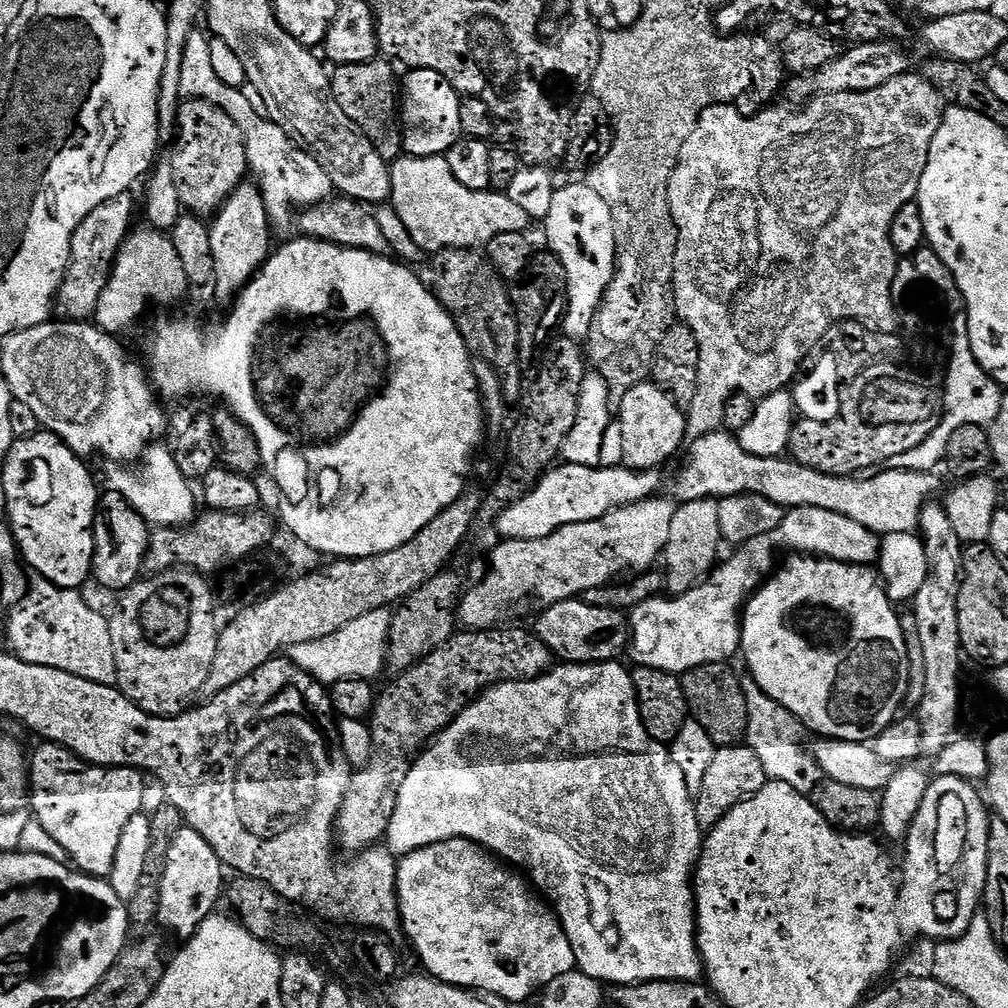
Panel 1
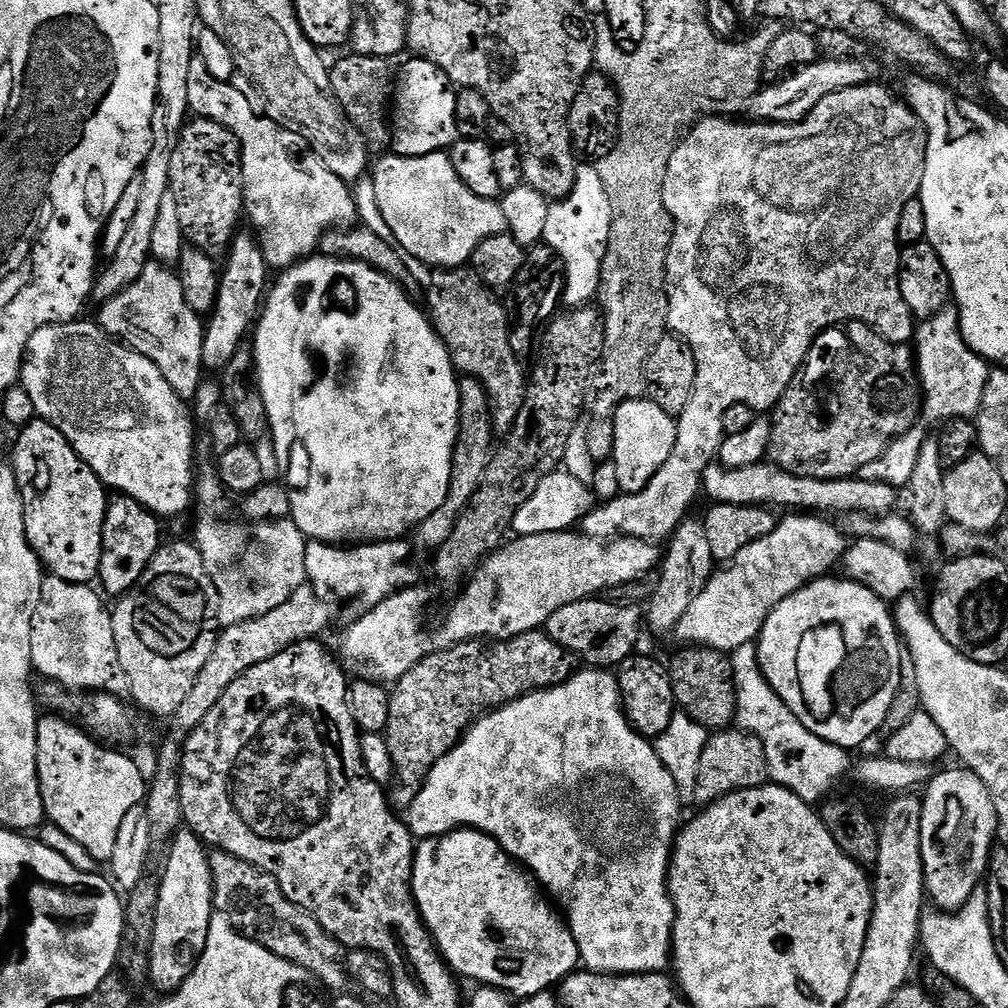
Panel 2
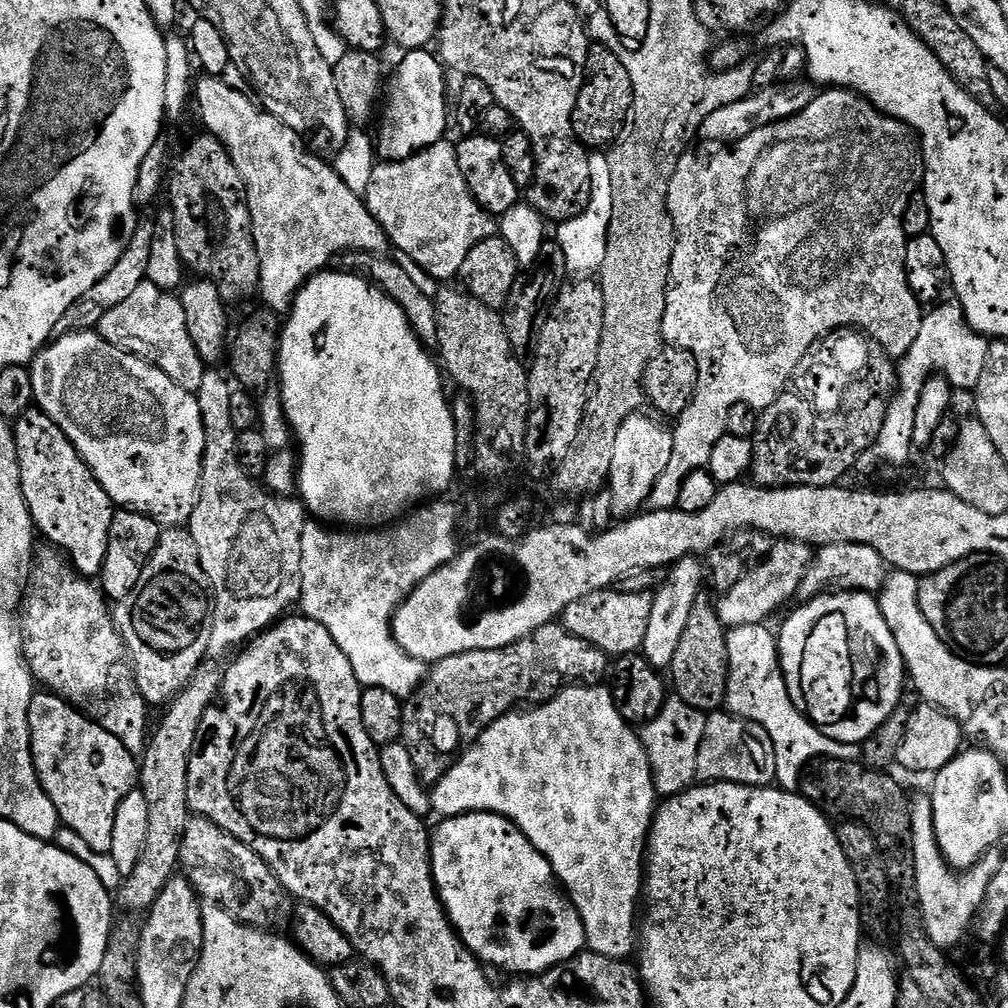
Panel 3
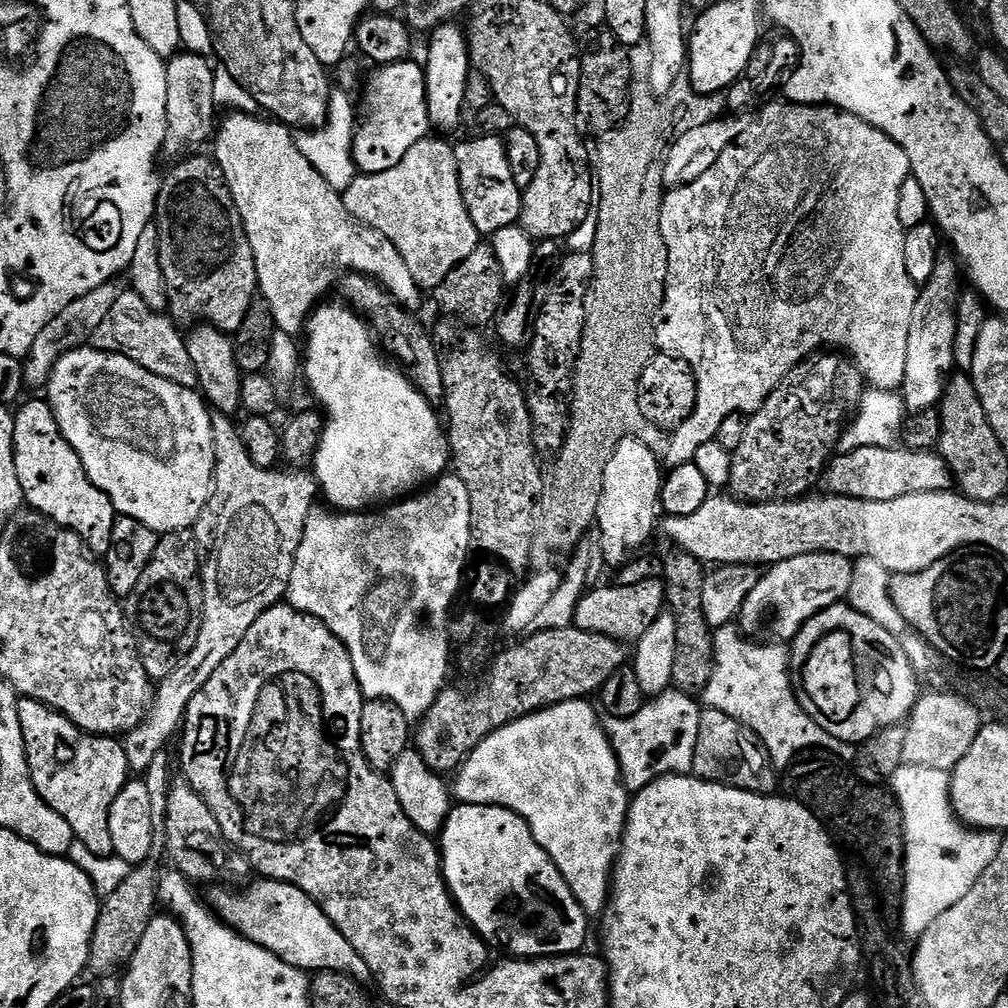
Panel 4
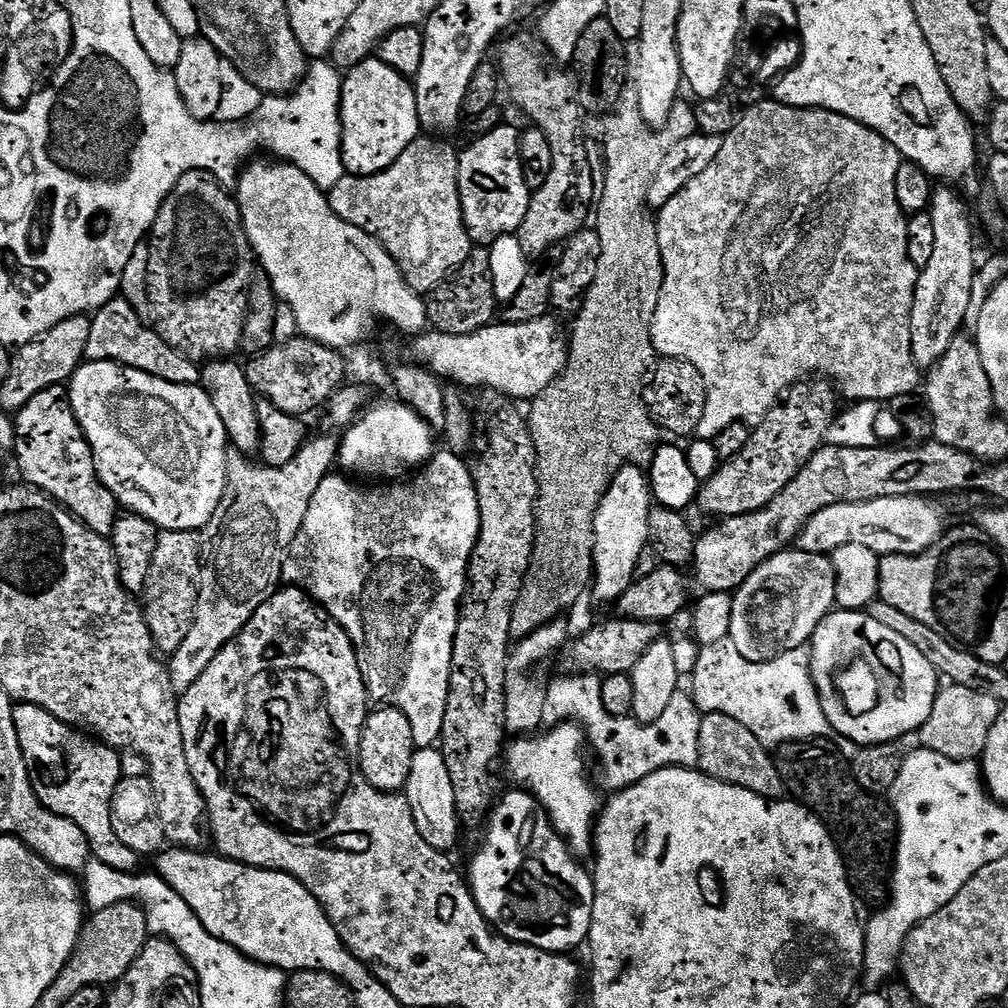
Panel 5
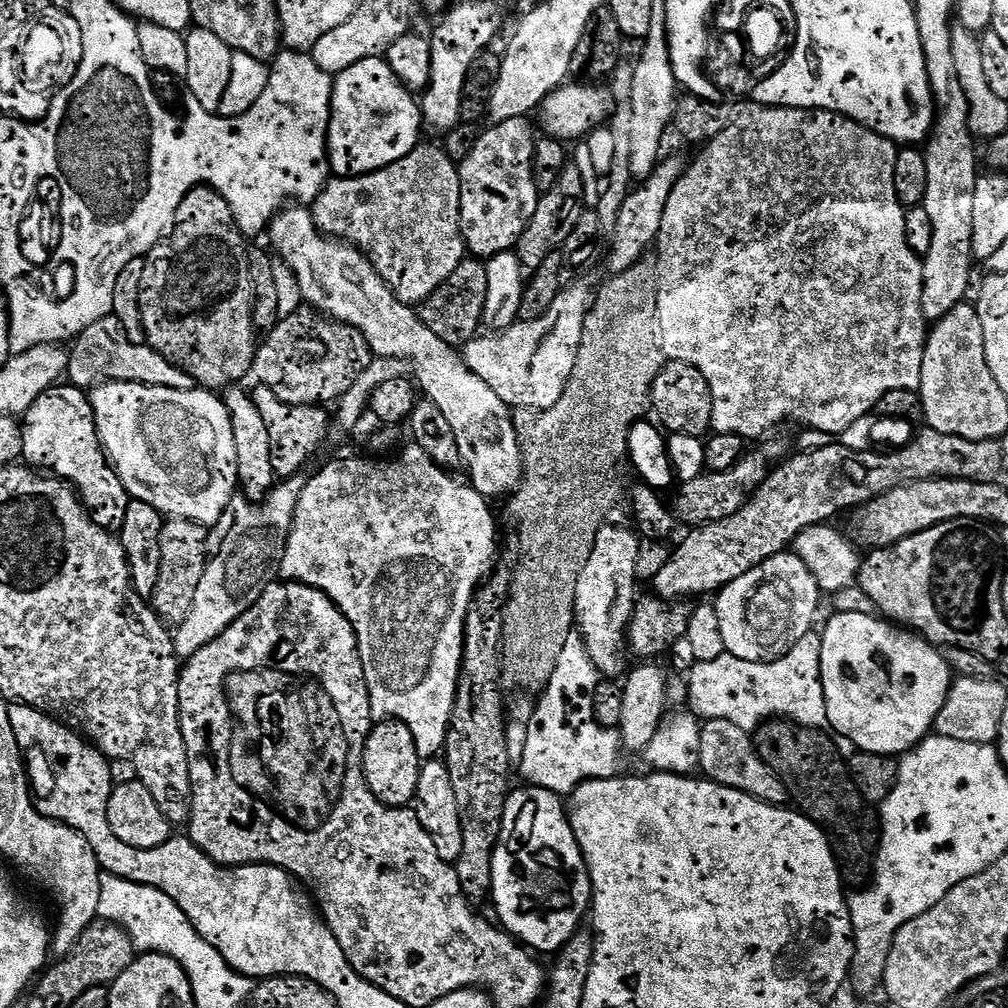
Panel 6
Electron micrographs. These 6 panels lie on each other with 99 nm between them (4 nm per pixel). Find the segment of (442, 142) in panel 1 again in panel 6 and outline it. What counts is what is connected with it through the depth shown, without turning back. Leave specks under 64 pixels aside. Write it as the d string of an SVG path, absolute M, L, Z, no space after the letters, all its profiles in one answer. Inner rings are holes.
M366 58L334 77L328 126L328 162L333 177L364 176L406 158L421 143L420 132L421 105L398 82L387 59Z

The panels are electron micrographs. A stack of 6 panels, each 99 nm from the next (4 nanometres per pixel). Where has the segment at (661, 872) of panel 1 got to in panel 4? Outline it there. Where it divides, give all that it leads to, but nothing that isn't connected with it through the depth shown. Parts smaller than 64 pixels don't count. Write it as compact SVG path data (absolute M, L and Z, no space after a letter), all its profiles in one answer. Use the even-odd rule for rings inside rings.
M584 698L567 700L491 732L455 773L454 796L460 804L499 804L517 812L550 854L584 911L596 918L610 899L612 874L620 856L620 843L624 841L624 827L628 825L630 791L624 784L620 759L608 739L604 720L593 704Z

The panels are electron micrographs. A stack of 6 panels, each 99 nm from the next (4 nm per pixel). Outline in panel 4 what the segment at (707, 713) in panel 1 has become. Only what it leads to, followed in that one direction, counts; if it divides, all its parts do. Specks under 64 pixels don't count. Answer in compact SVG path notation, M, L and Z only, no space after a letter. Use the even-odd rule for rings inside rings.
M677 551L675 555L664 560L663 575L666 581L666 600L678 626L678 650L674 654L672 682L679 692L700 694L710 682L716 661L714 628L707 624L706 611L702 608L706 565L689 552Z

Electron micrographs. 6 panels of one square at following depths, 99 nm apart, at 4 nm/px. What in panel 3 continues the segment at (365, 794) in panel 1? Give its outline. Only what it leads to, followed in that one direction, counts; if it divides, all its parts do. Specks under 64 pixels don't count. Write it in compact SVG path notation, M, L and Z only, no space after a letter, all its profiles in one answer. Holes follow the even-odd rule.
M553 622L542 626L538 630L534 630L534 634L530 634L526 638L522 638L518 642L514 642L510 646L505 648L499 648L498 650L470 650L466 654L454 654L450 658L440 660L437 664L431 665L430 671L425 675L424 681L420 684L420 689L412 696L407 697L404 704L404 730L402 733L402 742L406 746L406 750L410 752L410 758L414 760L414 766L416 767L416 773L418 778L425 784L425 786L434 786L438 781L445 776L453 764L458 759L458 754L463 753L465 750L472 747L480 735L489 728L489 726L496 720L501 720L509 712L519 709L521 706L539 706L541 704L547 704L549 700L552 700L563 692L565 688L573 686L596 686L601 683L600 680L609 675L610 672L610 658L602 650L598 650L598 646L590 646L590 642L582 642L582 638L578 638L574 634L570 634L566 631L563 623Z

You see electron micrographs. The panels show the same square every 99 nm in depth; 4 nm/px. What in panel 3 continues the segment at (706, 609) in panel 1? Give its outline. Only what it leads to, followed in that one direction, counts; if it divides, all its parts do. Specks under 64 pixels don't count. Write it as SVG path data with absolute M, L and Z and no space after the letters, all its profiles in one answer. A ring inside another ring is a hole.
M777 539L773 543L767 556L763 557L756 565L749 567L744 577L737 582L729 592L723 593L715 601L716 613L720 621L724 623L725 629L731 630L740 626L750 626L751 624L764 624L767 616L772 616L791 596L795 597L800 588L801 581L804 580L806 570L812 565L814 555L813 545L803 544L797 540Z

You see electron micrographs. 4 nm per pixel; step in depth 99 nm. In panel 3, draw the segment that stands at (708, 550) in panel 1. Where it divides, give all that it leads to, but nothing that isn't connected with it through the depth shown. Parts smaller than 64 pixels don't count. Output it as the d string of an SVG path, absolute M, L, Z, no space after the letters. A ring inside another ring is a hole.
M695 555L683 556L678 563L671 565L668 580L656 589L652 597L650 622L646 622L646 638L642 654L658 670L671 669L674 654L678 651L678 641L682 639L682 630L690 619L690 610L694 610L696 600L702 595L700 583L706 580L706 568Z

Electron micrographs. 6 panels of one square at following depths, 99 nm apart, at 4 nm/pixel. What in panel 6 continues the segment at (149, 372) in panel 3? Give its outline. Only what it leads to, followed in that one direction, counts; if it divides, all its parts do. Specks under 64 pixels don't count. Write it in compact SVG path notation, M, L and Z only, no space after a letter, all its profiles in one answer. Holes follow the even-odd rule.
M125 380L101 382L91 389L100 444L115 468L122 486L133 500L150 502L165 518L177 516L205 526L216 524L237 495L238 446L234 440L232 416L215 391L169 388L167 384L135 384Z

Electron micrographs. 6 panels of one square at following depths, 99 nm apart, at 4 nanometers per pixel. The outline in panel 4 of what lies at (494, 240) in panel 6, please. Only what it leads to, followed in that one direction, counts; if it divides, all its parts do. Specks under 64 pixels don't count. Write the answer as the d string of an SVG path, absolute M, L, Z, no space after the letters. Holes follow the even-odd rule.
M499 135L480 136L465 144L457 143L455 149L462 194L476 229L482 234L495 234L503 228L513 227L520 219L524 197L521 188L514 182L503 139Z

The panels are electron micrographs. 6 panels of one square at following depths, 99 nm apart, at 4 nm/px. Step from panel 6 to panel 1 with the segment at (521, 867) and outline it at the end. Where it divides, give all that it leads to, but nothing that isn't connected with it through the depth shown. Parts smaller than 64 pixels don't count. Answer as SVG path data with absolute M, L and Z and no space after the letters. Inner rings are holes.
M447 840L446 842L438 842L437 844L419 848L410 854L399 857L396 866L396 893L398 894L398 902L400 903L402 932L403 935L408 935L408 940L412 943L413 950L420 955L420 960L424 963L423 971L427 975L447 984L457 984L460 988L475 988L481 992L498 994L507 1000L519 1002L519 1000L526 999L527 996L534 995L533 997L535 997L547 984L554 982L554 978L558 978L562 974L571 972L576 968L574 950L566 938L564 927L560 924L555 911L533 891L529 881L523 875L520 875L520 877L515 876L515 874L520 875L513 871L511 867L501 863L493 853L475 844L473 840Z

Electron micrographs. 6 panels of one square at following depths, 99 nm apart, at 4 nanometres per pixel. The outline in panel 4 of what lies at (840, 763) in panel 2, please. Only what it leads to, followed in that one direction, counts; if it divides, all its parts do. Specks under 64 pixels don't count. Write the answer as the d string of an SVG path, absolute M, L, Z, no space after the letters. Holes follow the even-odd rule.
M736 622L717 627L714 635L716 661L710 682L702 693L703 703L714 710L722 710L722 714L730 714L730 718L738 718L754 730L766 746L776 769L787 768L797 756L816 747L841 758L853 755L853 745L822 730L819 719L805 707L798 692L796 697L792 689L790 652L783 643L753 642L746 638Z

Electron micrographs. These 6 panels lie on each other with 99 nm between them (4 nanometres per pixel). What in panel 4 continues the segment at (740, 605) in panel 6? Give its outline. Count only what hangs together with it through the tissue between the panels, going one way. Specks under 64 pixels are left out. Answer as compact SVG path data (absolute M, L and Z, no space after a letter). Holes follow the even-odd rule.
M815 552L802 554L798 558L790 558L786 562L771 565L761 575L760 581L750 591L745 604L740 608L738 623L745 633L752 638L763 638L768 642L791 642L802 630L802 626L814 614L826 610L830 606L841 603L847 597L852 582L854 564L849 557L839 556L833 552Z

